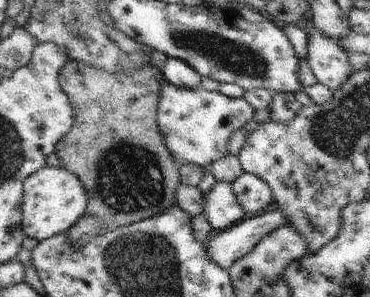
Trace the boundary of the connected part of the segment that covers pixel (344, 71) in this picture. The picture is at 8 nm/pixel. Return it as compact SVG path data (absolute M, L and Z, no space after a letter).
M323 33L309 36L307 50L305 59L315 78L331 90L339 90L352 75L353 68L348 59L348 52L331 37Z

